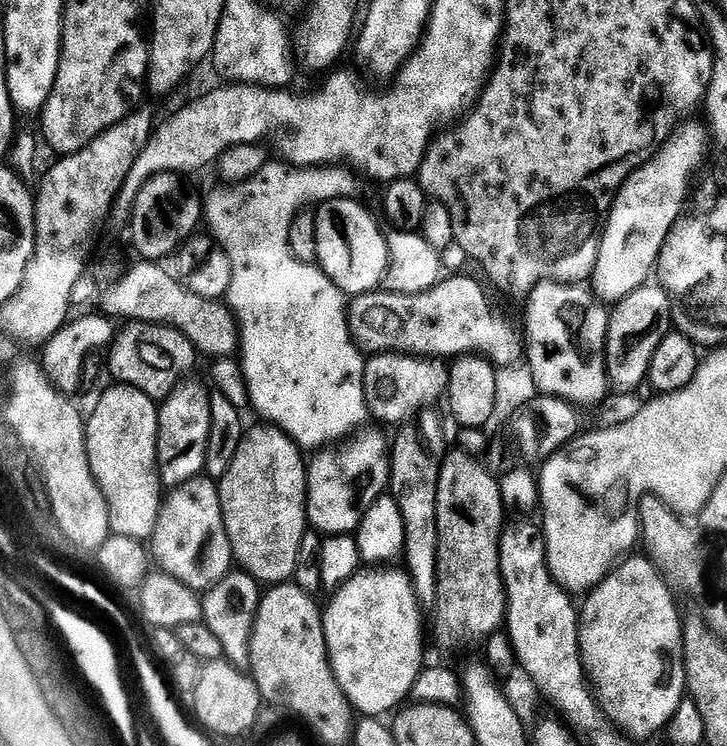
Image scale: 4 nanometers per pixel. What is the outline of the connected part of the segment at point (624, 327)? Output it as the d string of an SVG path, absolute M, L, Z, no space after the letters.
M649 282L626 294L626 298L619 300L611 309L604 358L608 365L608 379L615 391L617 388L620 392L632 392L648 380L654 354L673 327L670 301L669 294L658 283Z

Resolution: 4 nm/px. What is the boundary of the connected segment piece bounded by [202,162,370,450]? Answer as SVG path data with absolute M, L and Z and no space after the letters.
M269 162L264 168L258 170L256 174L248 180L240 180L236 183L225 183L225 188L216 188L202 204L202 216L206 221L206 228L212 231L212 236L217 240L219 247L230 258L230 266L234 266L234 278L230 282L230 290L226 297L226 303L231 308L233 315L239 321L240 340L242 343L242 367L244 379L247 380L247 390L250 397L250 404L261 412L265 421L271 422L275 427L280 428L292 439L292 443L301 449L320 450L325 446L335 445L345 438L353 435L365 423L364 419L369 419L369 411L366 402L366 394L363 388L364 365L366 361L365 353L361 352L352 342L352 335L348 329L348 305L343 292L328 275L316 264L303 264L297 260L290 250L290 230L292 223L296 221L297 216L308 204L318 206L326 201L353 199L357 193L358 182L355 176L350 172L349 167L340 164L316 166L295 166L296 168L287 168L284 164L275 164Z

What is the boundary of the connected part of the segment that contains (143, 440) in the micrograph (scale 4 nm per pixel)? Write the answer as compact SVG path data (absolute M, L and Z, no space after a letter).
M116 382L113 385L113 388L108 388L101 394L92 417L89 415L86 420L90 470L93 471L93 476L108 503L112 532L117 536L144 542L154 534L162 503L160 466L157 464L158 404L146 394L142 394L142 390L132 388L129 384Z

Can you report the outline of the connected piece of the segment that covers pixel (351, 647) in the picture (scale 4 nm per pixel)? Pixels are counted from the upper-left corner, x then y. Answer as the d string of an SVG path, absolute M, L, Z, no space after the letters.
M372 566L367 569L369 572L357 571L351 580L347 580L346 583L335 589L333 596L336 597L333 598L332 605L323 609L324 637L328 643L328 660L332 664L332 673L336 675L336 681L339 682L340 689L348 695L348 701L352 703L353 709L357 713L364 712L360 714L368 718L380 718L384 716L382 715L383 712L390 711L389 713L391 713L393 710L399 709L413 695L416 680L426 664L424 662L424 620L420 617L419 606L416 605L418 591L407 571L401 570L399 572L398 569L392 567L396 566Z

